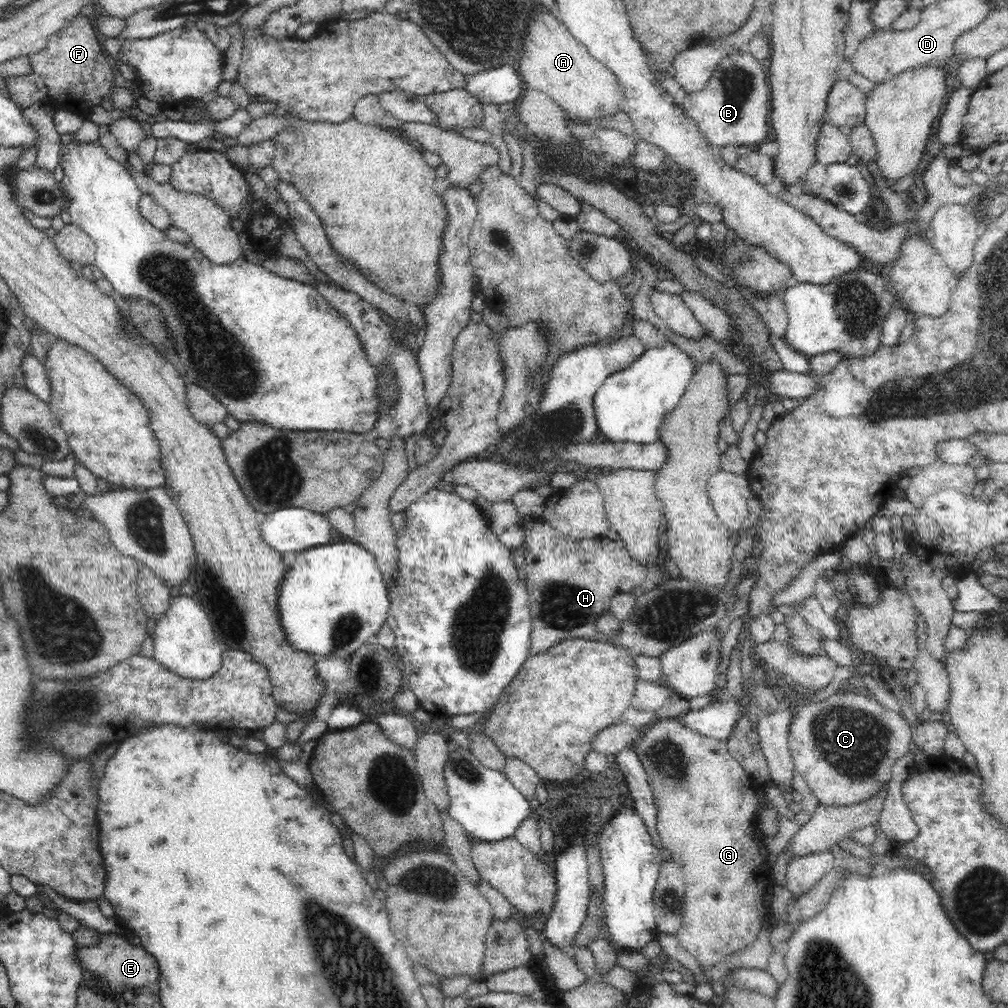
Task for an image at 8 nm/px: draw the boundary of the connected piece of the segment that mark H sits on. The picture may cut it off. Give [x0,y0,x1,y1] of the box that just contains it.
[518,520,663,654]

